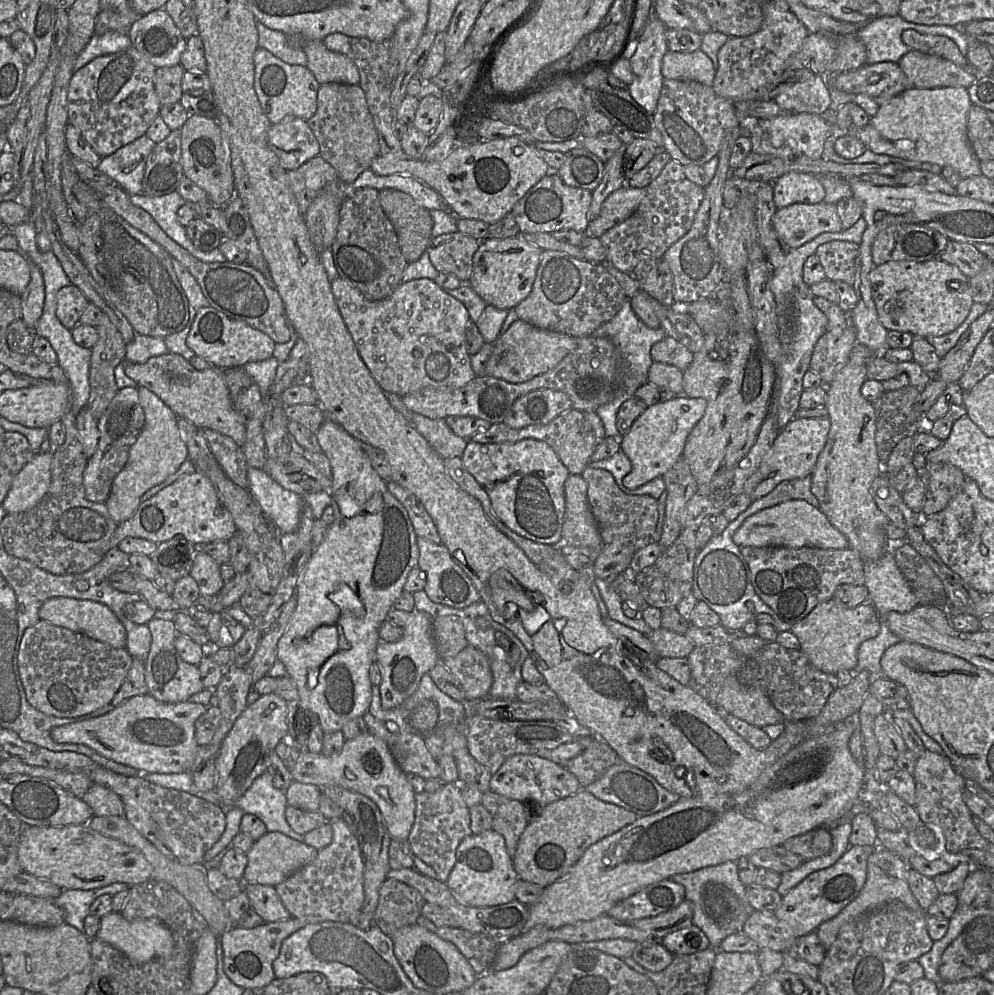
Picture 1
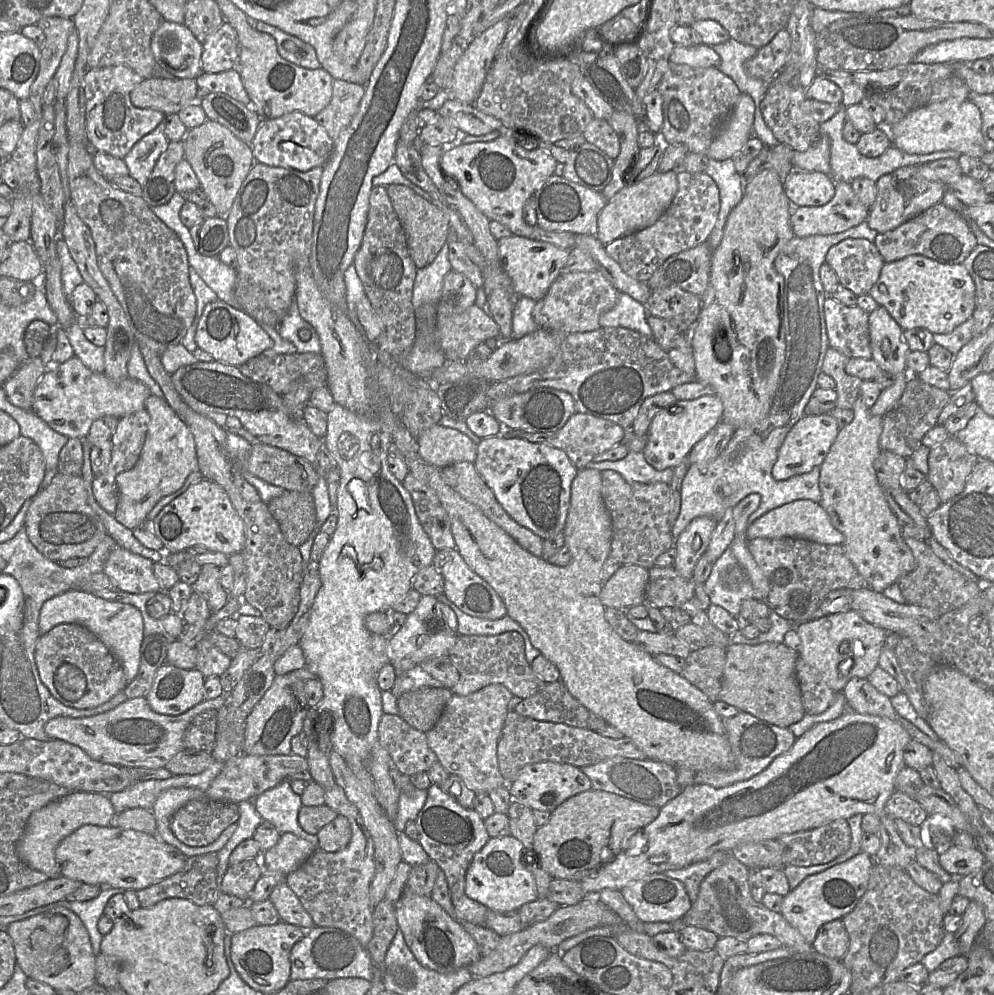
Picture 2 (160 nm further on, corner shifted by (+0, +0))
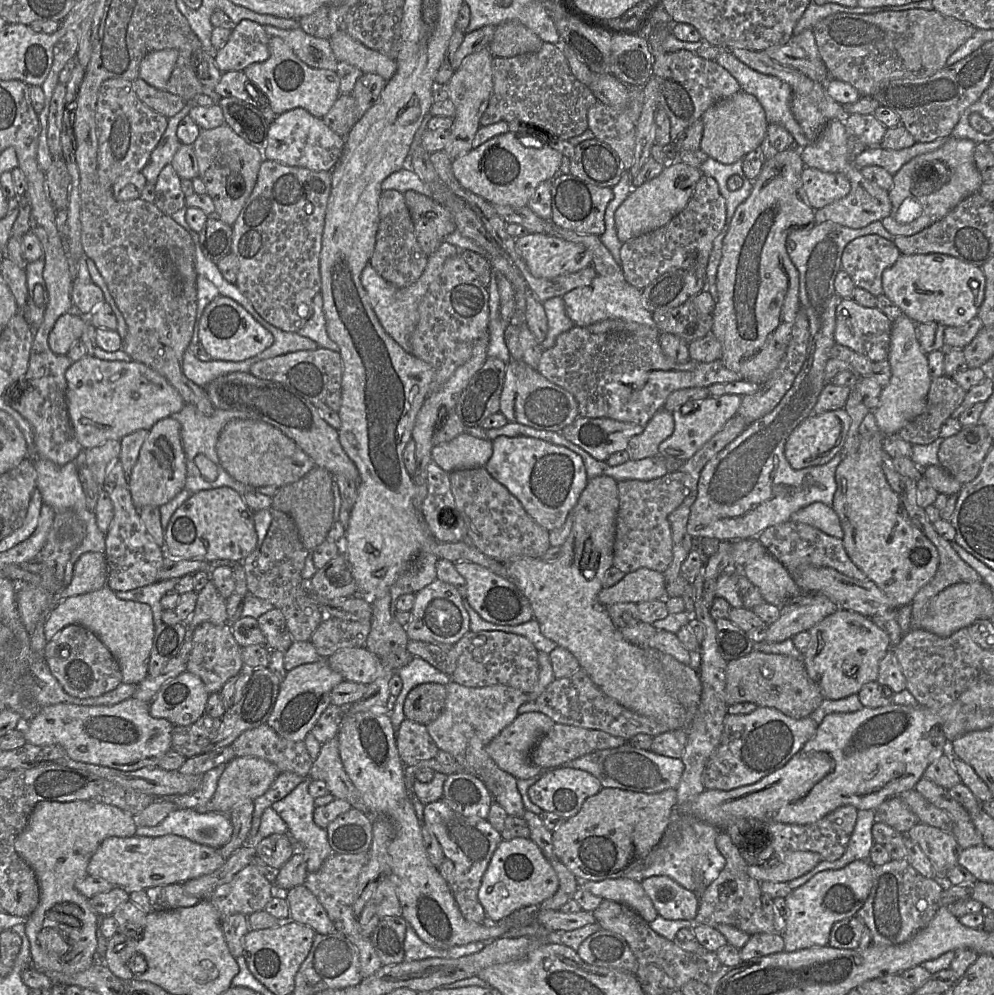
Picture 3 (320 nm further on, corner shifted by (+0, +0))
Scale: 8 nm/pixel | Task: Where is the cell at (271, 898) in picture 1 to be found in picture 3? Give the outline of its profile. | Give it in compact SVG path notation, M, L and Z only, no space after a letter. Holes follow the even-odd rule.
M305 885L289 889L284 893L284 897L289 905L291 920L310 926L320 934L331 934L336 931L324 907Z

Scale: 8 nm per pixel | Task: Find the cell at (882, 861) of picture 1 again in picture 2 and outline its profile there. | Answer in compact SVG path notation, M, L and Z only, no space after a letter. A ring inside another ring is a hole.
M845 712L835 720L814 725L798 737L791 748L776 757L770 765L752 778L723 788L693 784L666 803L655 820L631 835L631 846L620 851L595 875L584 878L581 887L586 895L597 895L602 889L621 890L628 884L655 873L684 868L703 861L717 851L731 852L737 846L777 839L781 835L811 830L838 819L872 813L880 820L880 847L874 862L906 869L915 858L915 848L907 846L896 829L894 818L887 814L886 803L895 791L894 781L905 765L903 751L912 740L903 726L888 718Z

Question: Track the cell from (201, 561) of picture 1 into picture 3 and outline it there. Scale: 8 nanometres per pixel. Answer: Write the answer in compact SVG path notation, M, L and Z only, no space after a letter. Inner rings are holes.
M209 580L197 595L195 609L188 621L185 622L191 631L204 622L216 626L228 623L227 600L220 595L212 580Z

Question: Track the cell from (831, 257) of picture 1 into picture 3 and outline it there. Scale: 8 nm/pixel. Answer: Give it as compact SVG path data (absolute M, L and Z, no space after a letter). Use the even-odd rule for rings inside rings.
M870 234L847 244L841 257L841 266L856 287L879 296L883 294L882 275L899 256L901 253L893 241Z

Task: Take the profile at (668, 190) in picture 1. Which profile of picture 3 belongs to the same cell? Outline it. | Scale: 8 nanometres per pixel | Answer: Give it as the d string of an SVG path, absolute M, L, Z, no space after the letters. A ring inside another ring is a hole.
M703 174L680 213L662 227L622 244L620 266L626 281L642 290L670 269L706 270L713 241L725 224L726 213L726 201L719 191L717 181Z

